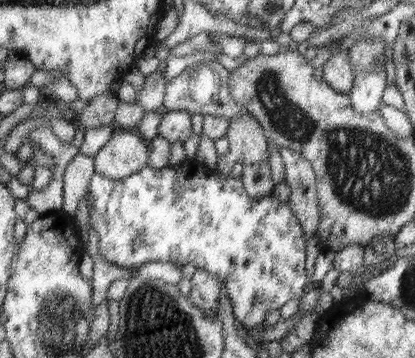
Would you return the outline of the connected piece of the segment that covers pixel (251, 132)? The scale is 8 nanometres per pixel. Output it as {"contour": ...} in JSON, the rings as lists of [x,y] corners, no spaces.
{"contour":[[[246,110],[243,116],[232,119],[225,138],[228,138],[229,152],[218,154],[216,171],[223,176],[231,173],[236,162],[244,165],[268,162],[268,136],[259,121]]]}

